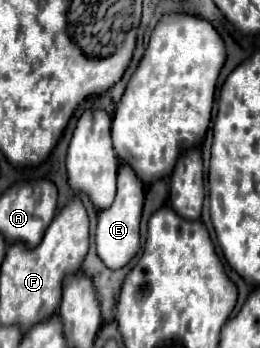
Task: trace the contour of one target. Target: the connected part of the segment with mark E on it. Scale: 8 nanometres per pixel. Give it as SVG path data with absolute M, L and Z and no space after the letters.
M122 165L118 171L118 193L116 193L114 203L112 207L98 213L96 249L98 249L98 257L104 261L108 269L124 267L138 253L142 205L144 205L144 185L128 165Z

